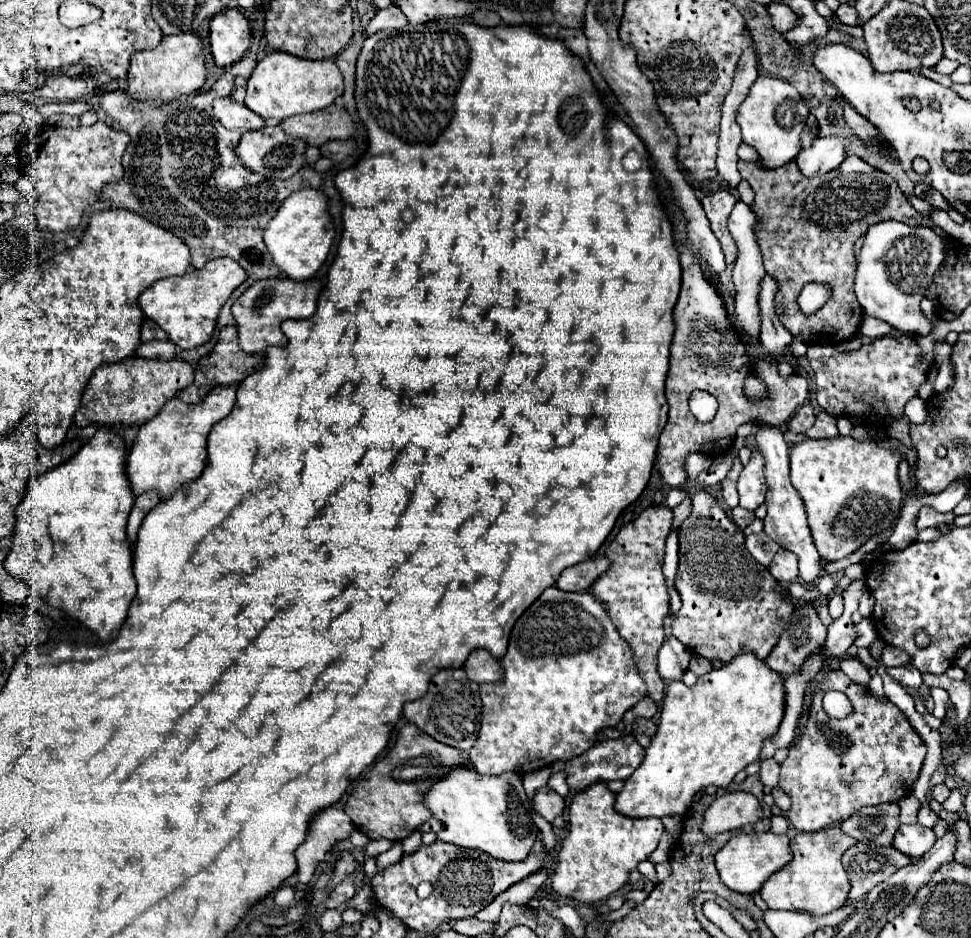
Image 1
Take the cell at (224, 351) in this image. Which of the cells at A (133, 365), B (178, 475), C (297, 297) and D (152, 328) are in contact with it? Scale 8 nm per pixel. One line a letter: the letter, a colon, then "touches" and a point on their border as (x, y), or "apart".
A: touches (189, 384)
B: touches (205, 396)
C: touches (241, 348)
D: apart

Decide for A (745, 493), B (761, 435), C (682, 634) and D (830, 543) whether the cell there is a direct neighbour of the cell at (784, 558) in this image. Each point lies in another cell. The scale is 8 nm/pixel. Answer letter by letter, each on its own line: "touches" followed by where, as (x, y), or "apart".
A: apart
B: touches (797, 559)
C: touches (774, 577)
D: apart

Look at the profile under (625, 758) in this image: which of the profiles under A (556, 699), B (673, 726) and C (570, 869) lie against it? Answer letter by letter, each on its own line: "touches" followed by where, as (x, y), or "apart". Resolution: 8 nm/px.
A: touches (582, 753)
B: touches (638, 765)
C: touches (590, 784)

